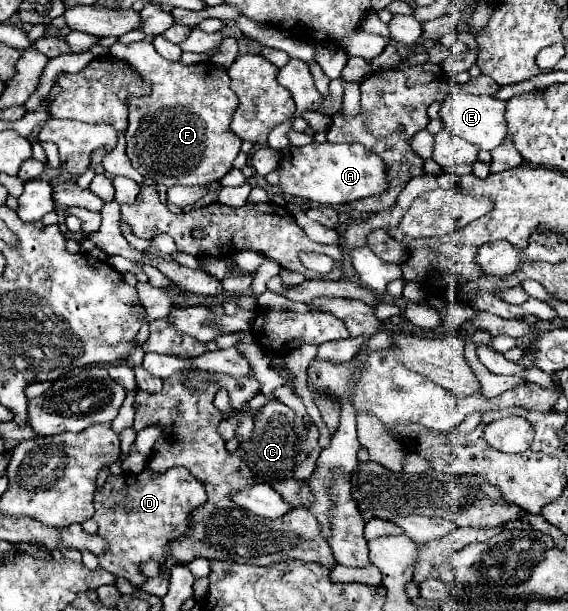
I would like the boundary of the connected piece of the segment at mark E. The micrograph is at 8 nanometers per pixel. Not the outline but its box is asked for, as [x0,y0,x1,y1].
[440,92,508,150]

